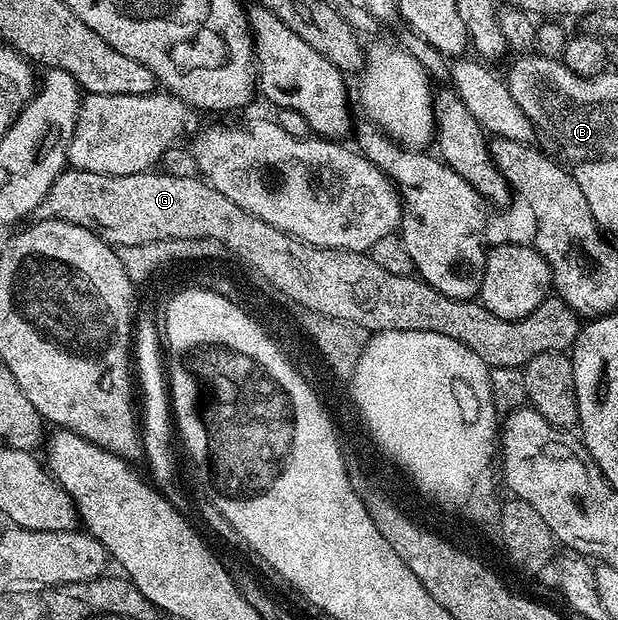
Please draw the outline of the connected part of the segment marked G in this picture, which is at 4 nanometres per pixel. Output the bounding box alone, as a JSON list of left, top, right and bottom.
[36,169,583,369]

